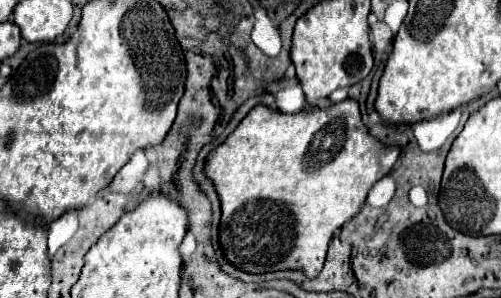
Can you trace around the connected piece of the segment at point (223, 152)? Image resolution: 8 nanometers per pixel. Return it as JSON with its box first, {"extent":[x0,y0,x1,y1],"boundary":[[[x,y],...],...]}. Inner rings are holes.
{"extent":[206,99,402,277],"boundary":[[[344,99],[340,103],[326,103],[322,107],[306,107],[306,109],[298,111],[298,113],[292,113],[292,115],[276,111],[276,109],[270,109],[266,105],[256,105],[242,119],[242,123],[236,127],[236,131],[230,133],[228,139],[208,155],[208,161],[206,161],[206,175],[214,181],[214,185],[218,189],[218,195],[220,195],[220,201],[222,201],[220,243],[222,243],[222,249],[224,249],[228,261],[234,263],[236,267],[240,267],[242,271],[248,271],[248,273],[268,273],[268,271],[280,271],[280,269],[300,269],[308,277],[316,277],[320,273],[320,269],[324,267],[328,243],[330,243],[334,231],[340,229],[346,221],[350,221],[360,211],[360,207],[364,205],[366,195],[372,189],[372,185],[392,171],[392,167],[400,159],[400,151],[402,149],[398,145],[386,145],[380,139],[376,139],[374,135],[370,135],[368,127],[362,123],[360,105],[358,105],[356,99]]]}

